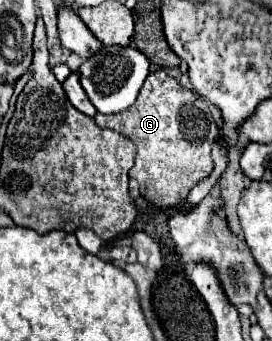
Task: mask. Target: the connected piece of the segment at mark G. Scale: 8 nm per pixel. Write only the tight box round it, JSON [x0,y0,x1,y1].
[94,71,216,207]

